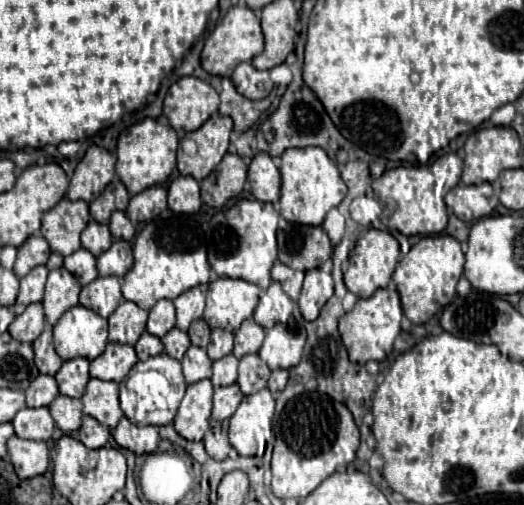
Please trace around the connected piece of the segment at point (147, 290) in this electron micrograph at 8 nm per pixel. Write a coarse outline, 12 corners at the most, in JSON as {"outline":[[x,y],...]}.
{"outline":[[193,216],[135,238],[121,292],[145,310],[211,278]]}

